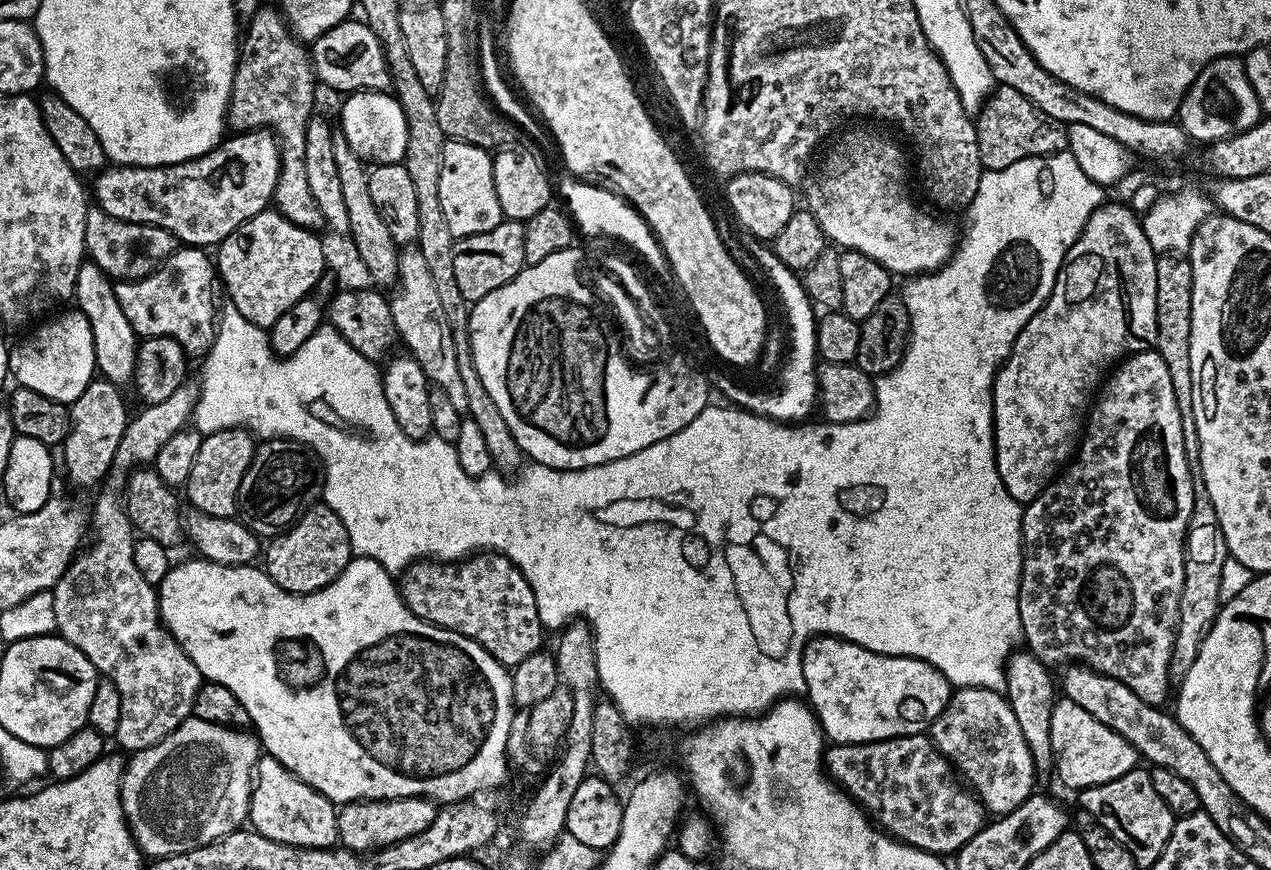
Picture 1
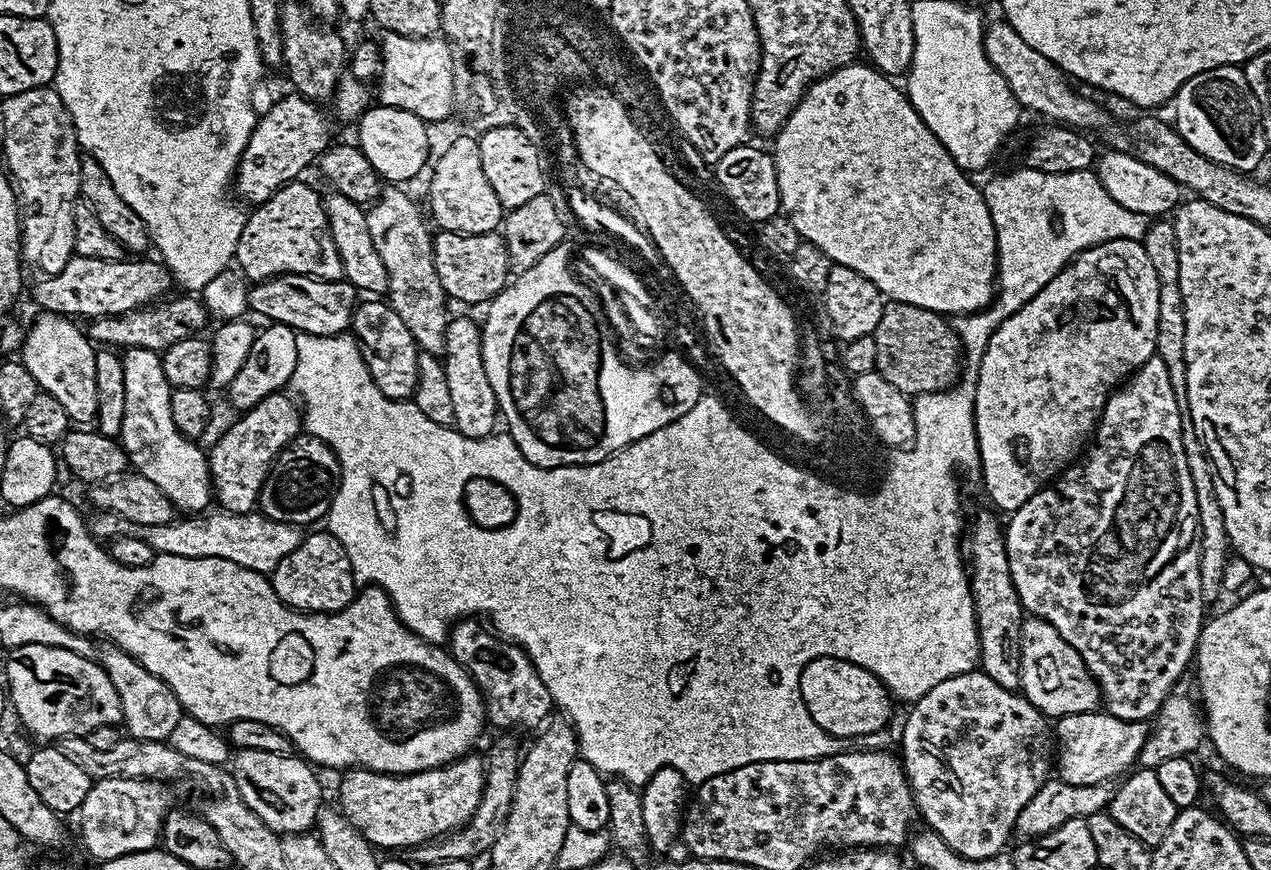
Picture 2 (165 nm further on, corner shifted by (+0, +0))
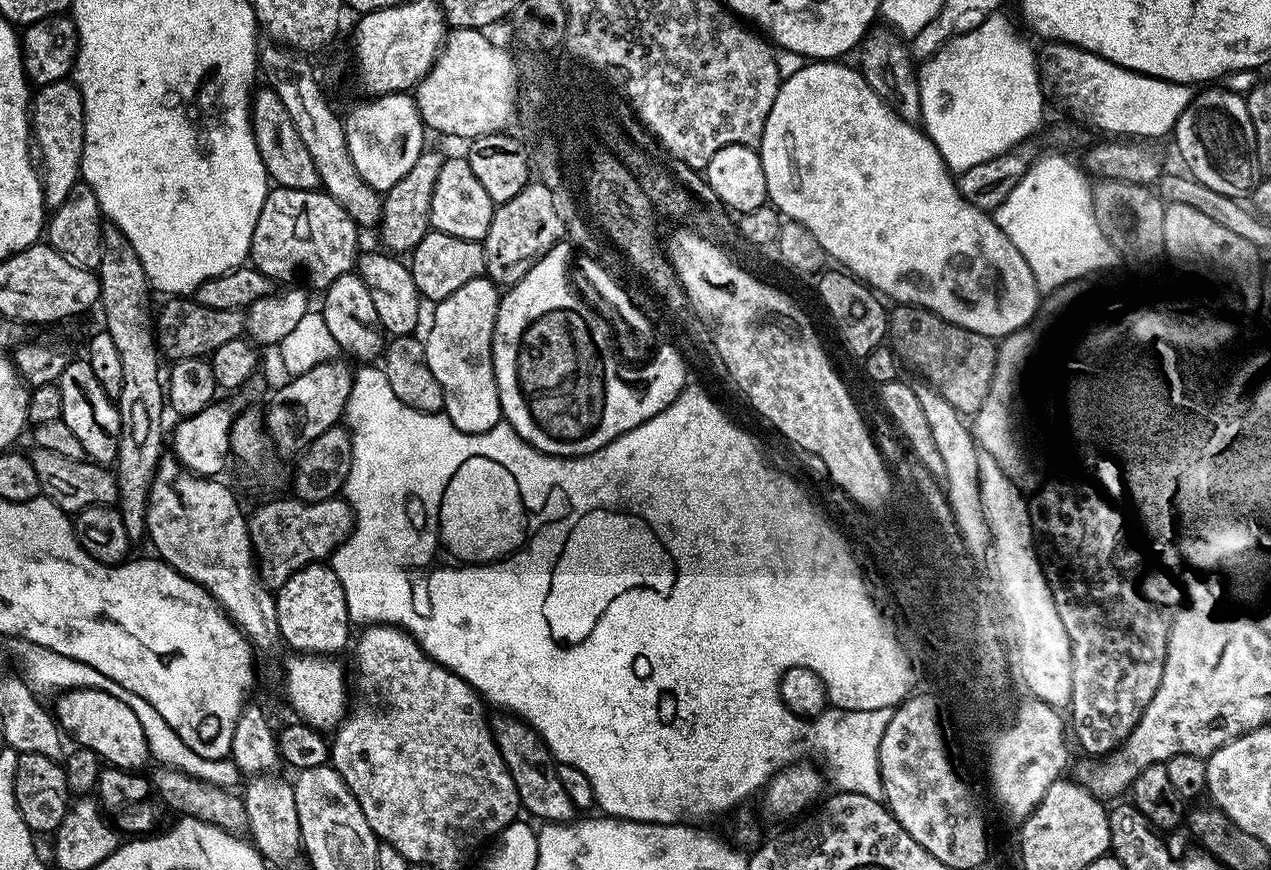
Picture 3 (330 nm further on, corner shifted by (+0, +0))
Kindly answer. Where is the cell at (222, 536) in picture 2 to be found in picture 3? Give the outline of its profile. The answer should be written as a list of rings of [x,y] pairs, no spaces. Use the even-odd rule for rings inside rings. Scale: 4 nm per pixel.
[[[332,496],[322,502],[268,500],[247,517],[249,536],[255,549],[255,564],[266,588],[280,589],[298,570],[307,564],[327,561],[336,548],[352,532],[354,517],[347,499]]]

